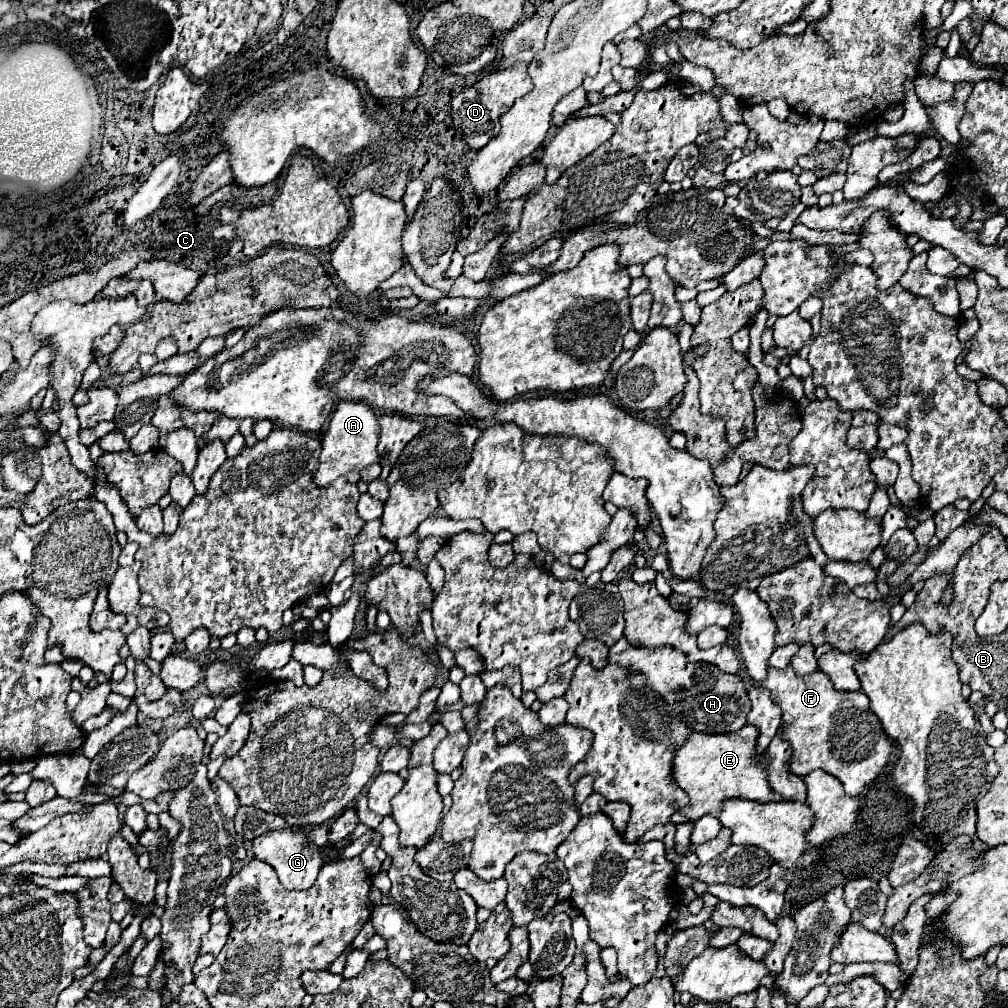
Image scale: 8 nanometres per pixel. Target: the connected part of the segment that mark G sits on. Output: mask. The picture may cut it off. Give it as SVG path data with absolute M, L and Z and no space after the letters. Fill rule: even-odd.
M290 827L270 831L270 833L254 839L252 853L260 861L272 865L280 877L280 883L288 889L310 889L314 885L314 879L318 877L320 867L324 865L324 861L320 857L320 847L314 843L308 843L308 833L292 831Z

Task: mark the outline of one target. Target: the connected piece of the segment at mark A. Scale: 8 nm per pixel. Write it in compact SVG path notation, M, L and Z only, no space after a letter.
M342 401L332 415L332 423L328 433L322 437L322 445L320 467L314 475L314 483L318 487L328 487L340 475L362 471L364 467L378 463L378 421L372 407L362 401Z

